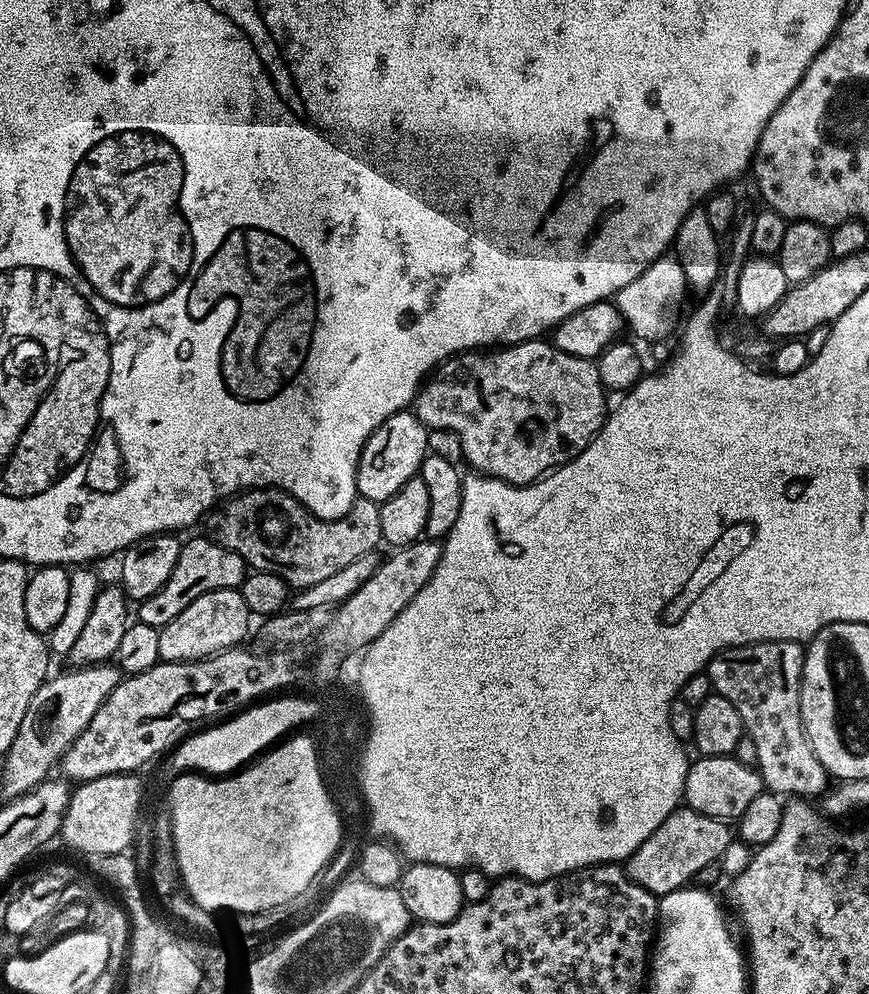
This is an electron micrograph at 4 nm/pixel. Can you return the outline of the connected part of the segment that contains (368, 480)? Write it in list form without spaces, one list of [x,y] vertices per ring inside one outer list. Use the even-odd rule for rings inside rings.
[[[405,410],[386,418],[374,434],[364,443],[356,467],[356,490],[365,500],[383,502],[390,494],[398,494],[410,478],[420,471],[420,464],[429,455],[427,436],[429,429],[416,417],[415,411]]]

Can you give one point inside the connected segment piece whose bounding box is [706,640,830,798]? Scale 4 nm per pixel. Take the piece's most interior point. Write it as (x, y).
(762, 681)

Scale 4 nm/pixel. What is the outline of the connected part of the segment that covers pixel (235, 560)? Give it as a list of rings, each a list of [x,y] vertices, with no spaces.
[[[201,534],[201,536],[194,537],[193,540],[185,539],[180,545],[178,562],[174,562],[174,571],[170,573],[170,578],[166,578],[166,586],[162,586],[156,594],[150,594],[150,598],[139,601],[135,605],[135,619],[146,626],[154,626],[158,629],[165,628],[174,618],[178,618],[178,614],[182,614],[182,610],[186,610],[186,606],[190,606],[190,602],[194,602],[194,598],[202,598],[202,594],[210,594],[214,590],[239,589],[249,571],[244,559],[238,554],[234,554],[234,550],[226,550],[207,535]]]

